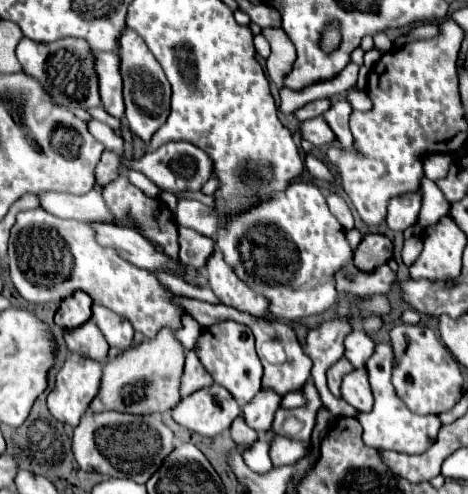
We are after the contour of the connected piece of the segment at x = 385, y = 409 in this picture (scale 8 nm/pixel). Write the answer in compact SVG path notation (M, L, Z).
M380 343L376 347L374 355L366 363L368 379L370 379L372 393L374 393L374 407L372 407L372 411L358 415L358 421L364 427L362 439L366 445L370 445L374 449L388 449L388 451L398 451L398 453L406 453L406 455L416 455L416 453L426 451L434 443L442 423L440 423L438 415L428 415L428 417L414 415L402 403L402 399L398 399L398 395L390 383L392 361L394 361L392 347L388 343Z

